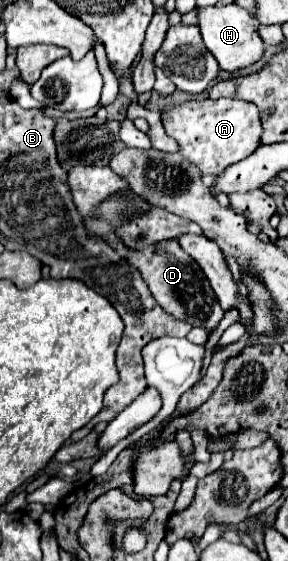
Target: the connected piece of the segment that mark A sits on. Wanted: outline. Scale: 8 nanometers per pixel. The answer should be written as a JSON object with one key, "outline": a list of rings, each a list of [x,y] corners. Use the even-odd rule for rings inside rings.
{"outline":[[[212,100],[186,102],[180,106],[168,106],[164,114],[166,134],[180,144],[180,154],[190,158],[204,174],[220,174],[230,164],[236,164],[250,156],[260,146],[262,124],[258,118],[258,108],[242,100]]]}

